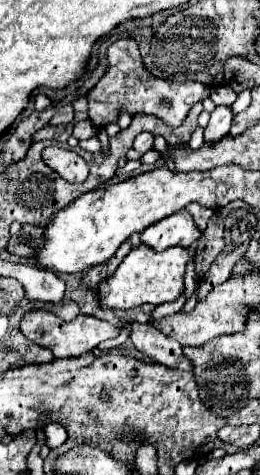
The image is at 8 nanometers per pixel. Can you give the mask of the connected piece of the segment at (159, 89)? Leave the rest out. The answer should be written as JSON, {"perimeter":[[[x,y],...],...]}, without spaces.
{"perimeter":[[[119,39],[109,47],[109,71],[105,77],[87,93],[89,99],[89,119],[95,127],[105,127],[119,119],[119,113],[125,111],[133,115],[155,115],[169,127],[179,127],[189,113],[189,109],[209,97],[209,87],[199,81],[173,83],[153,77],[141,61],[137,43],[133,39]]]}

